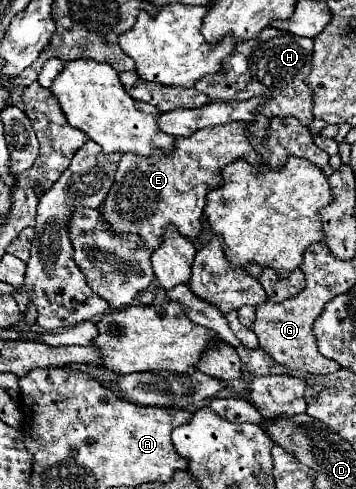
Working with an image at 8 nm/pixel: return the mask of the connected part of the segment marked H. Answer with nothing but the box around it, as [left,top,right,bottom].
[196,28,314,126]

